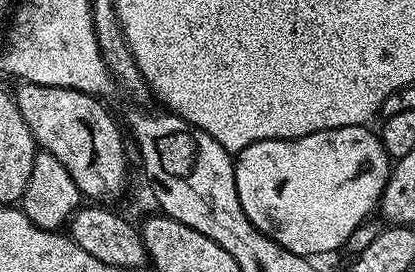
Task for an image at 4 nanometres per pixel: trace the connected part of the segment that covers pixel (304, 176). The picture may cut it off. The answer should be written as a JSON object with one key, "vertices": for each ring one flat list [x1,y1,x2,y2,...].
{"vertices":[[365,124,345,125,335,129,325,129,309,133,303,137,293,137,290,141,257,141,237,154,234,167,234,178,238,188,238,198,242,204,242,210,250,224,254,226,259,234,268,237,277,245,281,245,287,251,303,255,313,255,312,253,330,253,333,249,338,249,354,232,358,229,358,224,370,213,370,208,379,204,382,192,386,186,386,180,390,178,392,168,392,158,387,153,381,136,377,132,372,133]]}

